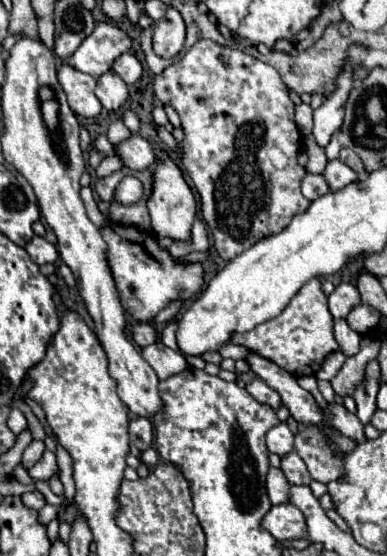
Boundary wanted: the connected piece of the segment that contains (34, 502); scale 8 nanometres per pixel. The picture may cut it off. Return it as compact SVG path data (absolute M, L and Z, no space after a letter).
M27 491L27 493L23 493L21 495L21 499L23 499L23 503L27 505L27 507L31 507L31 509L41 509L47 501L45 501L45 497L39 493L39 491Z

